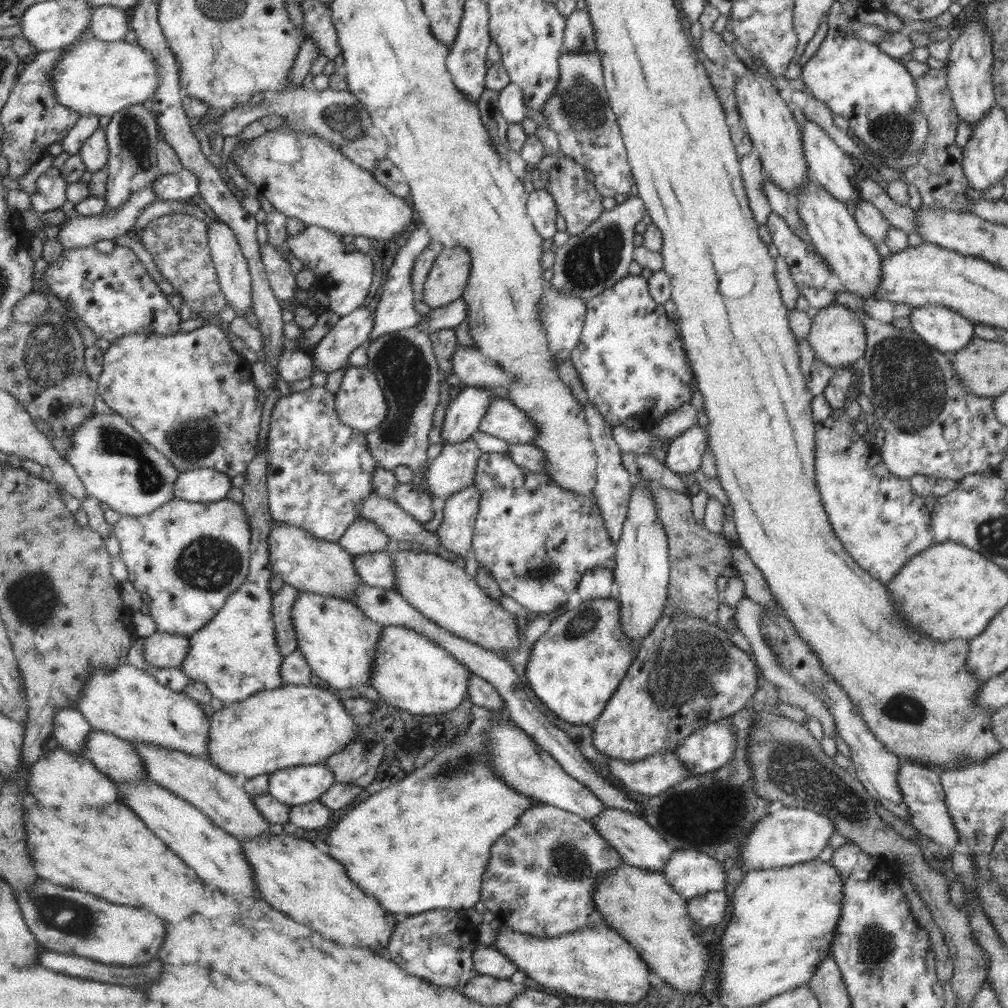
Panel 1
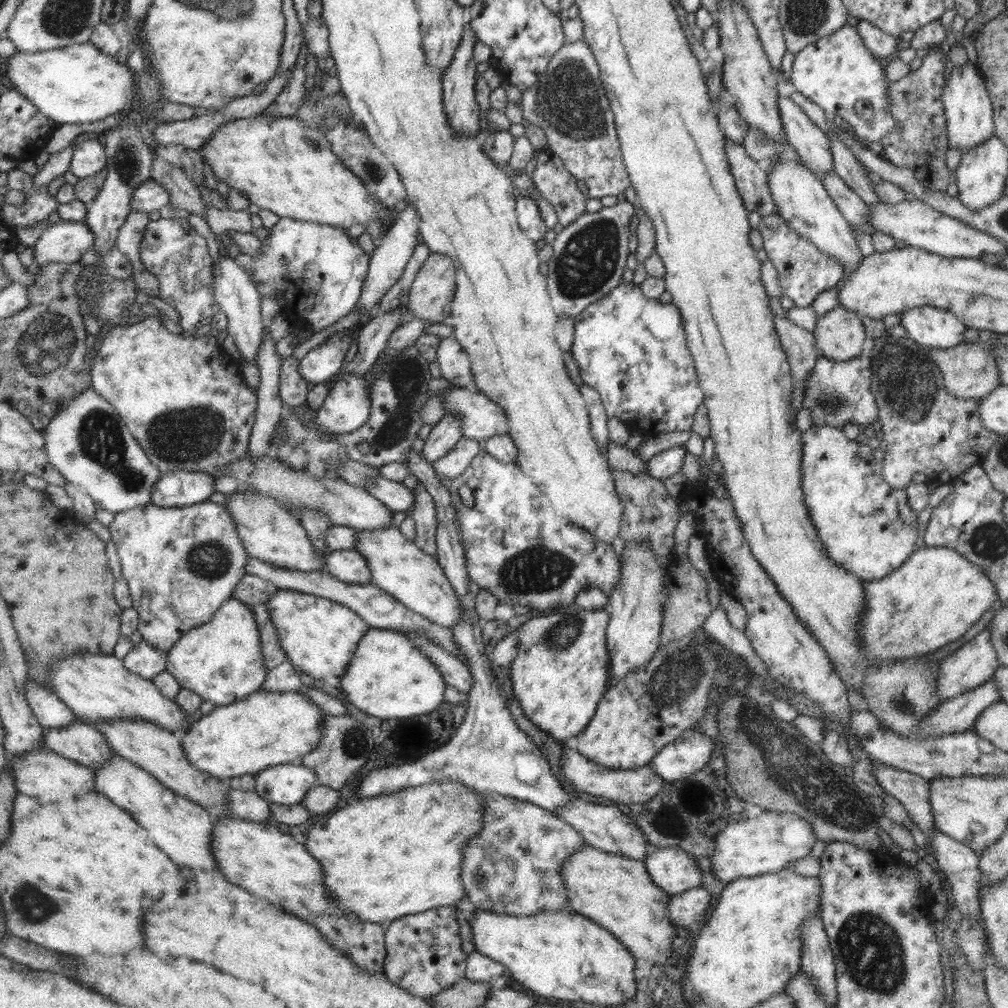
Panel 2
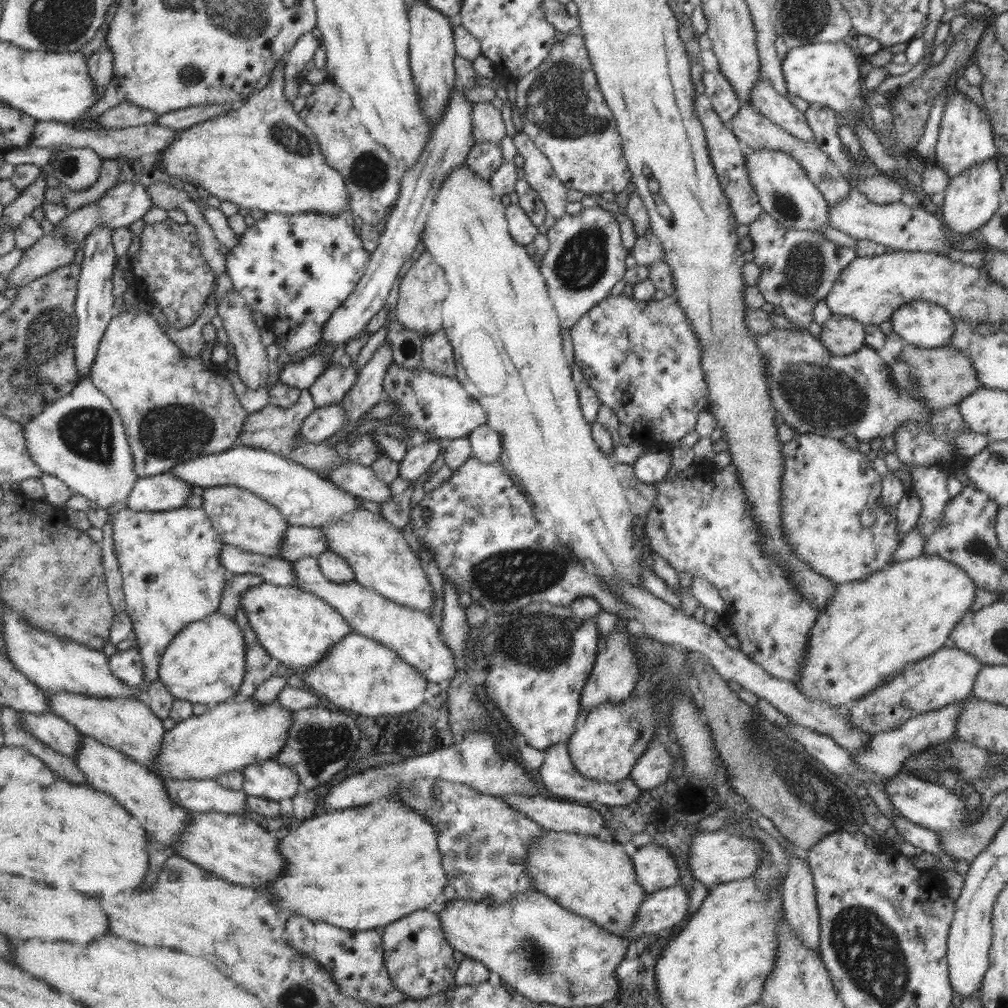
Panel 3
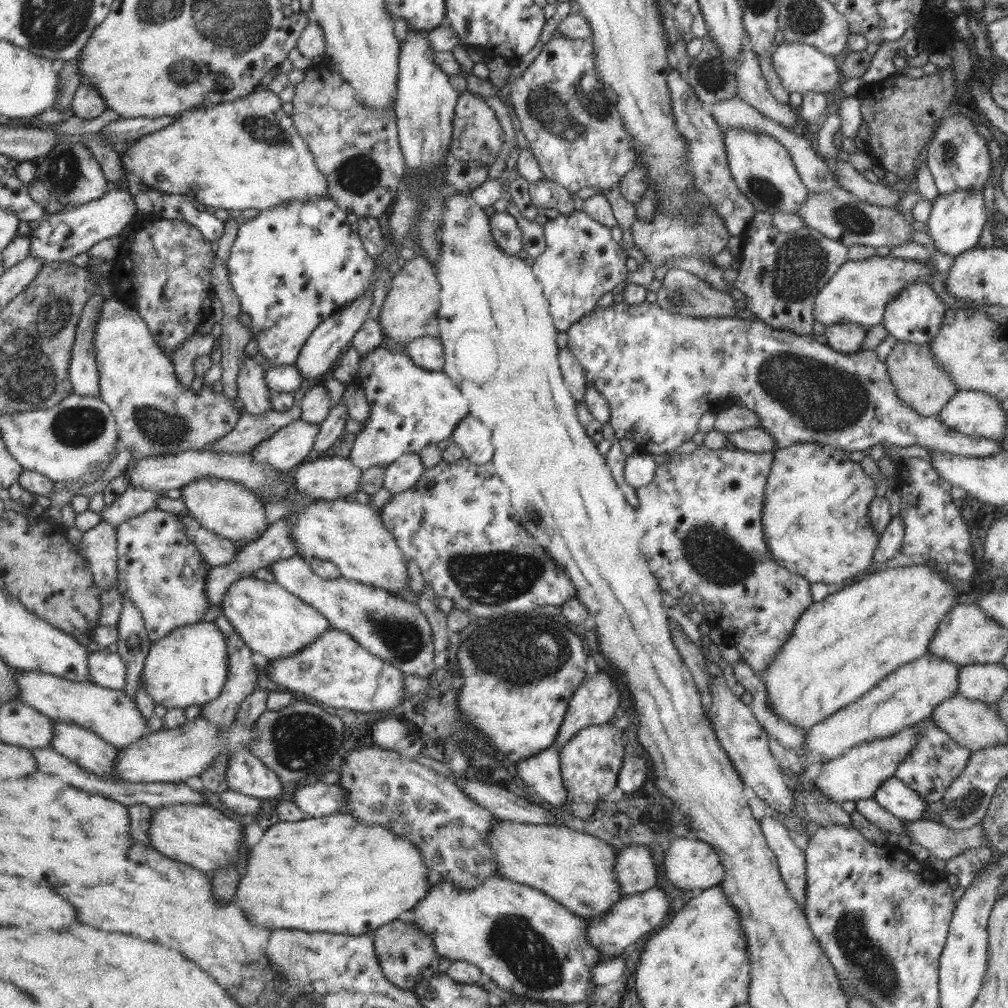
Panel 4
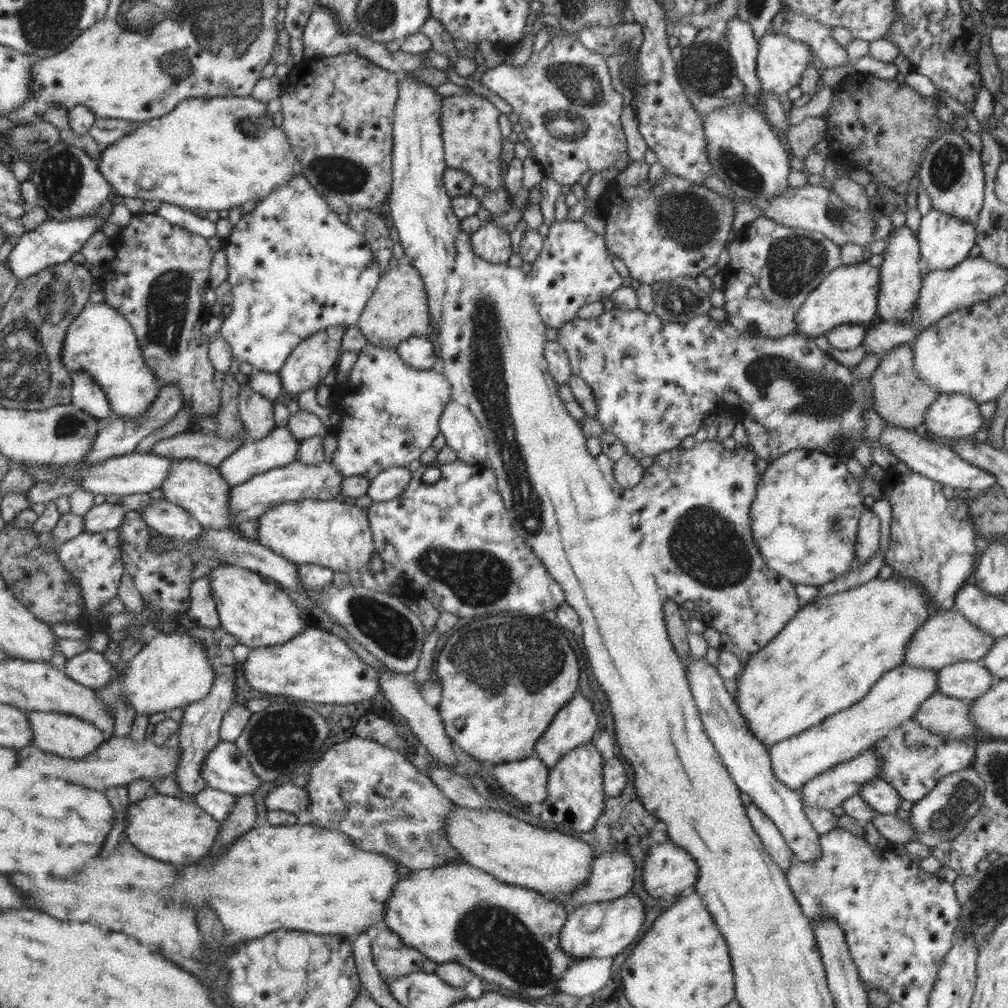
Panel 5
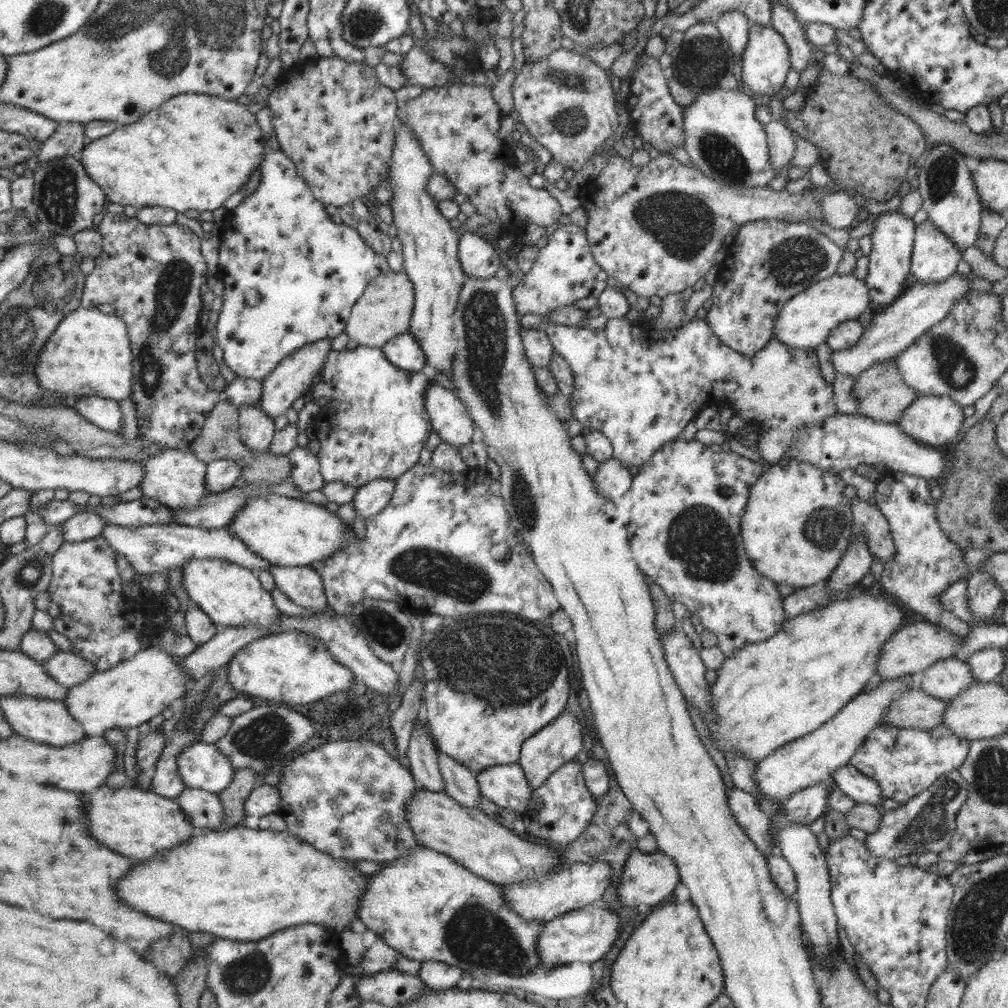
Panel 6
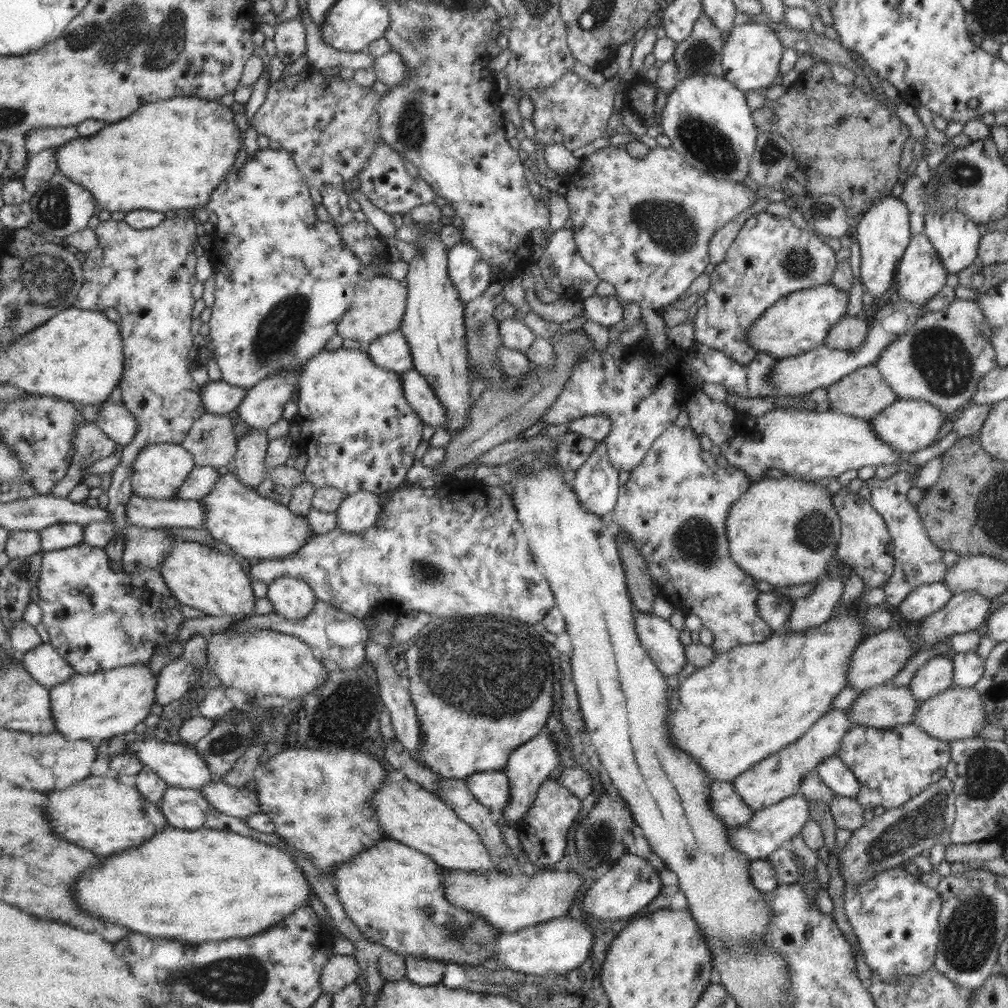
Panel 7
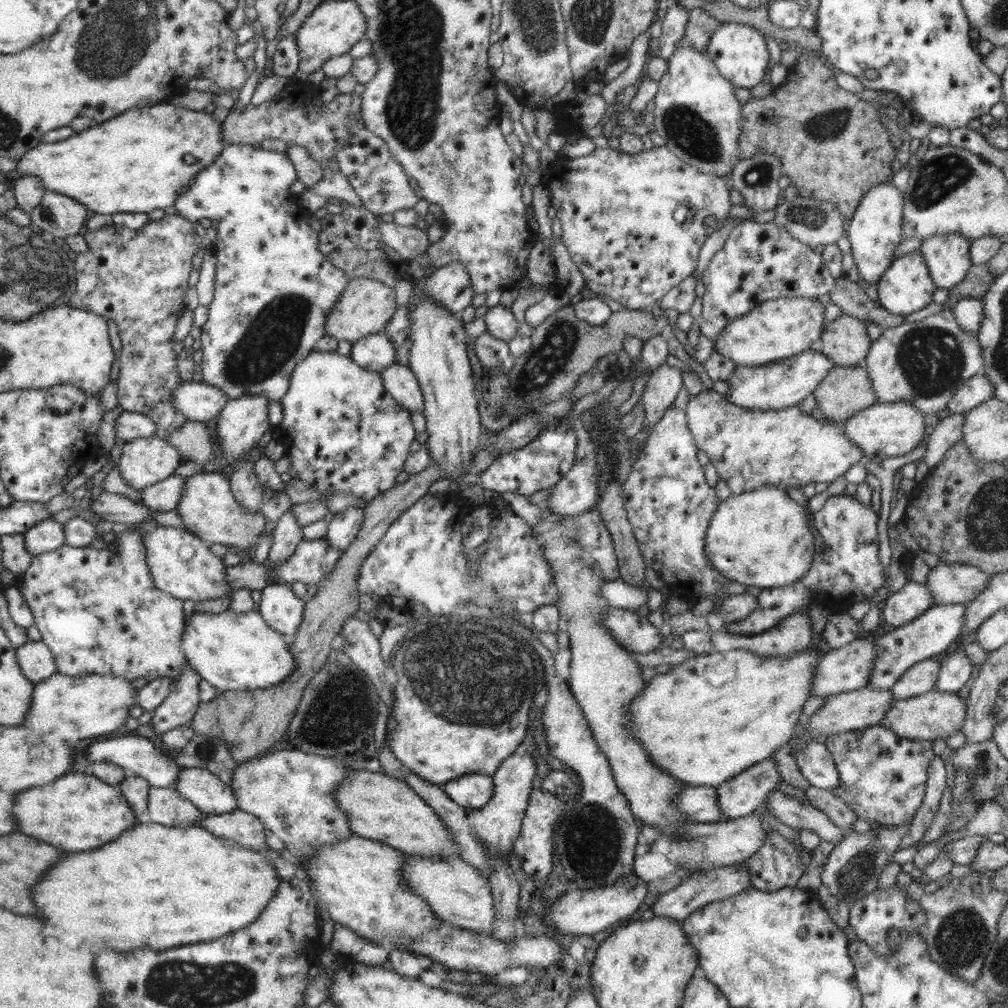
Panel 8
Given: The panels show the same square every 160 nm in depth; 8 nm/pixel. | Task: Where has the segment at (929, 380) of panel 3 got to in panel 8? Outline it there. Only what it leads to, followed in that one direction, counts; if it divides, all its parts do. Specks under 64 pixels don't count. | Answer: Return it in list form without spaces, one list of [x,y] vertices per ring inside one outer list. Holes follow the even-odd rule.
[[[836,365],[822,379],[813,394],[817,409],[821,410],[826,418],[836,422],[843,422],[859,410],[877,402],[864,365]]]

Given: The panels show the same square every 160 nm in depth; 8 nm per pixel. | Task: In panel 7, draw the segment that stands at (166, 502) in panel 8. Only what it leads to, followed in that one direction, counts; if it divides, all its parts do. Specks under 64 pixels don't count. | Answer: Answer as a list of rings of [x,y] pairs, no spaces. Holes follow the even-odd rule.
[[[196,465],[184,479],[175,496],[182,500],[199,500],[212,490],[222,476],[216,471],[216,466]]]

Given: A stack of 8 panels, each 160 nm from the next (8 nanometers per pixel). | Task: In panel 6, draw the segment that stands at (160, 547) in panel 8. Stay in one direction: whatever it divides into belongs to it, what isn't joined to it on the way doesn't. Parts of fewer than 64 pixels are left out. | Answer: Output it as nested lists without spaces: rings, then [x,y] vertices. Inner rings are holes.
[[[192,557],[182,565],[182,584],[190,602],[202,606],[202,611],[219,627],[254,626],[258,630],[276,628],[284,616],[276,608],[271,592],[266,592],[258,580],[257,572],[217,558]]]

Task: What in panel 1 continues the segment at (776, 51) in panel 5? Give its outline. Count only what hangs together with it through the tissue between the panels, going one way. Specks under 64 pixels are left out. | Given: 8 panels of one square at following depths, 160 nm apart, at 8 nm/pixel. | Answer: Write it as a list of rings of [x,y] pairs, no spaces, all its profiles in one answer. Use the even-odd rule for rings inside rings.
[[[838,1],[834,2],[834,4],[830,6],[827,22],[827,34],[824,40],[822,40],[818,50],[816,50],[808,62],[804,64],[803,71],[801,72],[802,80],[804,81],[806,88],[812,92],[811,95],[814,98],[817,98],[818,101],[821,101],[832,114],[837,114],[838,116],[850,121],[850,128],[854,131],[854,136],[857,136],[858,139],[860,139],[860,142],[864,144],[866,150],[878,152],[878,154],[882,154],[882,156],[888,156],[888,158],[882,158],[882,162],[884,162],[884,164],[888,164],[888,166],[892,166],[892,168],[896,168],[896,170],[900,168],[902,172],[906,172],[908,168],[916,166],[918,159],[920,159],[920,154],[922,154],[922,150],[924,150],[924,144],[926,144],[926,140],[928,140],[928,134],[930,134],[928,119],[926,119],[926,116],[918,113],[918,97],[915,78],[908,73],[908,70],[904,66],[903,62],[884,54],[875,44],[863,41],[862,38],[858,38],[853,33],[853,22],[851,19],[852,18],[848,17],[848,15],[844,12],[844,8]]]

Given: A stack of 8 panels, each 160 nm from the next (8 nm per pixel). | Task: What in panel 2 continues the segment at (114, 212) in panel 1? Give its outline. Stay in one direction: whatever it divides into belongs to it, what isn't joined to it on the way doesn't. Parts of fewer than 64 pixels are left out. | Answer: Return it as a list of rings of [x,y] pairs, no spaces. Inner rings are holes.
[[[85,221],[54,223],[34,244],[34,259],[40,268],[51,262],[78,263],[81,255],[94,248],[94,238]]]

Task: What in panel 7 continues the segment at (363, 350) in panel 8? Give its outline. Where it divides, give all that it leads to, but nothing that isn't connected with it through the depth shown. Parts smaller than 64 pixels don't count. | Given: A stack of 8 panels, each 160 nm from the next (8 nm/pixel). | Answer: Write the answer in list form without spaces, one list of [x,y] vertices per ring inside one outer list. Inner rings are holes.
[[[399,330],[375,338],[368,345],[364,345],[363,349],[380,368],[398,373],[413,368],[409,344]]]

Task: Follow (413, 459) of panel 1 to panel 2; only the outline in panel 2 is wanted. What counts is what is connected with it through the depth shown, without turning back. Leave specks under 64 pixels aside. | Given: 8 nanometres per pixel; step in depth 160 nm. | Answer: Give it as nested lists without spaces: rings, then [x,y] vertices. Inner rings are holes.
[[[415,344],[394,356],[389,356],[387,352],[381,353],[370,370],[375,380],[372,380],[368,420],[352,432],[335,433],[335,440],[345,446],[350,459],[376,467],[389,462],[399,462],[407,466],[407,454],[413,450],[412,442],[424,425],[418,412],[428,400],[428,384],[433,378],[429,364],[430,361],[416,350]],[[419,478],[414,490],[416,498],[412,516],[415,522],[416,537],[413,539],[413,543],[426,554],[436,556],[436,533],[439,522],[435,502],[432,495],[426,492],[426,488]]]

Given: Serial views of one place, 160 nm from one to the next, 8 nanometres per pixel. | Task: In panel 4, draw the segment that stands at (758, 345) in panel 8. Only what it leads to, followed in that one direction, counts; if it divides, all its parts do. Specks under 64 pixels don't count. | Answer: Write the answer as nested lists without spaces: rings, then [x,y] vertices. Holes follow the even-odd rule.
[[[874,255],[865,260],[846,261],[832,275],[826,286],[820,289],[814,303],[813,315],[824,326],[848,322],[868,329],[883,322],[886,305],[903,286],[918,281],[930,284],[930,278],[929,266],[923,264],[923,261],[903,260],[890,255],[884,258]]]

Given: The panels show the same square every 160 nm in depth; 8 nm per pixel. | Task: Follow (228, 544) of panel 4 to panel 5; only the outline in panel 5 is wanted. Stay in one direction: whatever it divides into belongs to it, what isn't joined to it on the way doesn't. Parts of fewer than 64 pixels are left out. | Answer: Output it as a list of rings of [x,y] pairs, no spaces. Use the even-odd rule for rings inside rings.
[[[153,499],[139,511],[139,515],[159,534],[176,537],[187,545],[197,543],[204,530],[189,512],[166,499]]]

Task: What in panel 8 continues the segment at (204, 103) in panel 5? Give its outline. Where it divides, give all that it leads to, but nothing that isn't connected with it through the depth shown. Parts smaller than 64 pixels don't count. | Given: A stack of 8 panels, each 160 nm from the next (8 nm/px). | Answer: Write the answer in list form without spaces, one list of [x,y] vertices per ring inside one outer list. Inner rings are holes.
[[[162,102],[156,105],[146,107],[134,107],[125,111],[122,114],[116,115],[112,119],[106,120],[104,123],[95,124],[80,133],[76,133],[71,138],[66,138],[64,141],[38,144],[36,148],[28,150],[28,153],[20,157],[16,172],[20,173],[20,177],[26,175],[36,175],[40,177],[42,185],[46,191],[54,191],[63,194],[64,196],[72,197],[80,204],[86,206],[95,214],[104,214],[110,216],[117,212],[142,212],[149,213],[152,210],[165,209],[168,206],[173,206],[176,197],[188,190],[192,186],[192,180],[200,174],[200,170],[204,170],[206,166],[211,166],[212,162],[220,156],[220,152],[225,149],[225,144],[222,143],[222,123],[217,122],[211,114],[211,109],[195,112],[194,110],[186,110],[180,106],[173,106],[170,102]]]

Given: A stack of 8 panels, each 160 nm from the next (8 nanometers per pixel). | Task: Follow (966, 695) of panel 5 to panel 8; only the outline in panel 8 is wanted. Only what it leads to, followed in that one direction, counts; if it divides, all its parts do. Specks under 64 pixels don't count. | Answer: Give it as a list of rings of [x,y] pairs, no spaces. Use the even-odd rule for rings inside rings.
[[[924,660],[910,666],[902,676],[891,686],[896,699],[912,698],[935,688],[938,680],[940,663],[934,660]]]

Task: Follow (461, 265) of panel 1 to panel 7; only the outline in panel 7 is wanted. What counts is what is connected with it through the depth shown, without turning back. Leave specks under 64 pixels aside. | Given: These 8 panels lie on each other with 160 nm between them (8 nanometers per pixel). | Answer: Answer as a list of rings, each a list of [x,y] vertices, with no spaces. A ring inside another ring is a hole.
[[[382,274],[366,278],[355,284],[354,298],[337,326],[337,334],[343,339],[356,340],[363,346],[375,338],[398,331],[407,305],[407,286]]]

